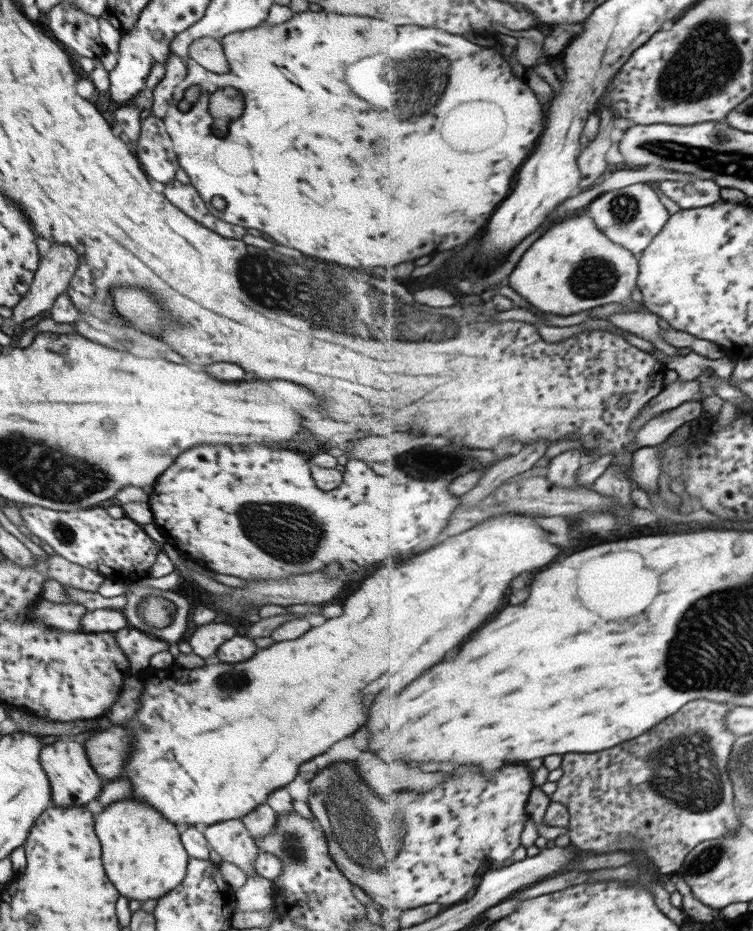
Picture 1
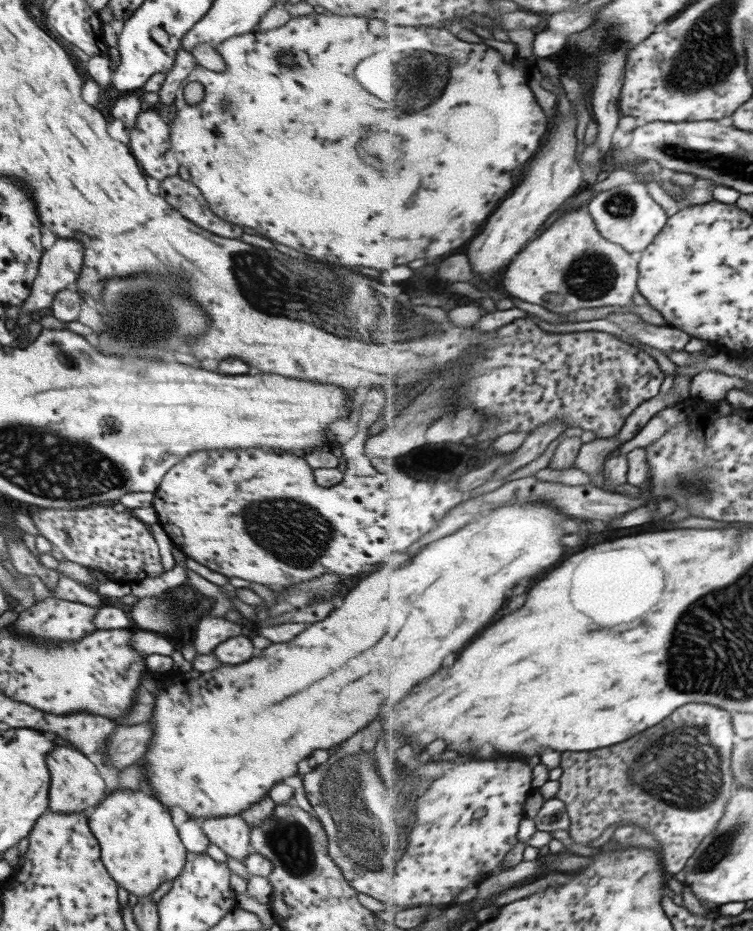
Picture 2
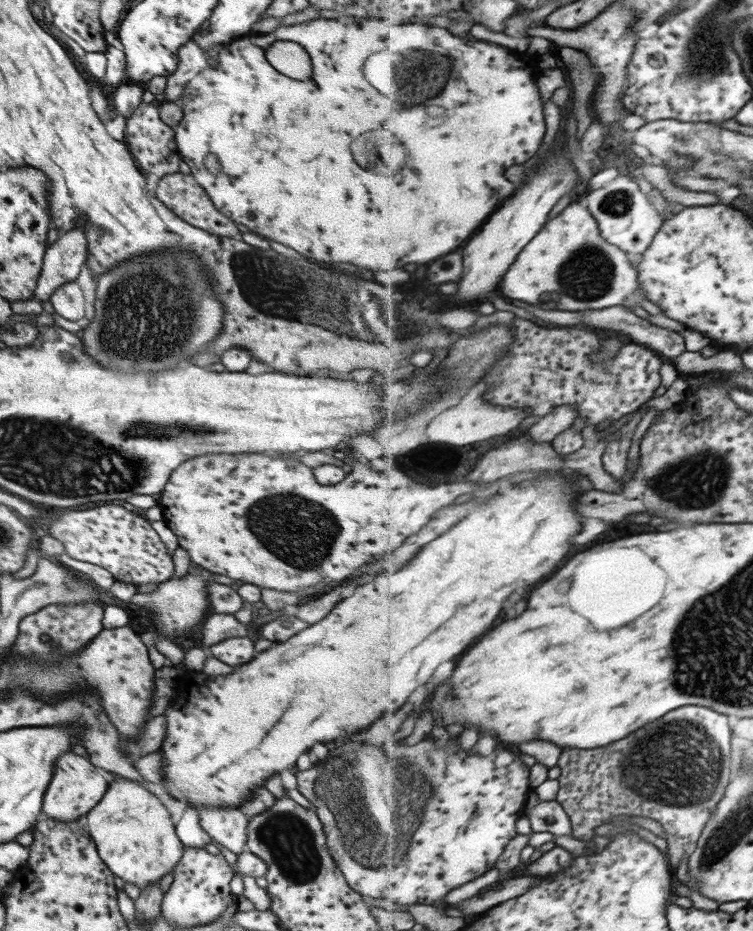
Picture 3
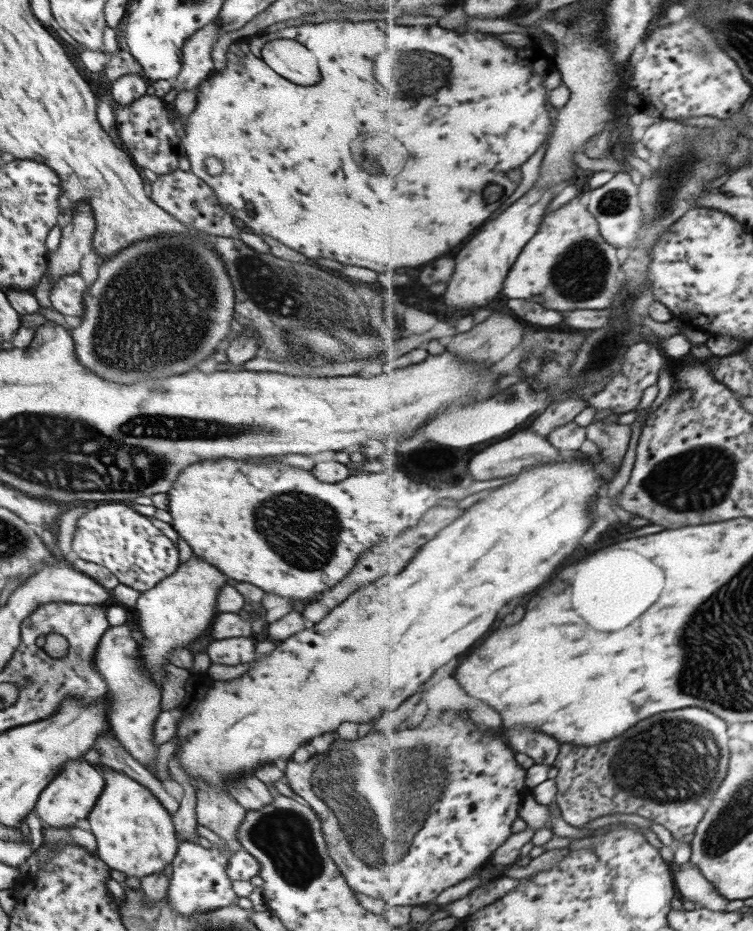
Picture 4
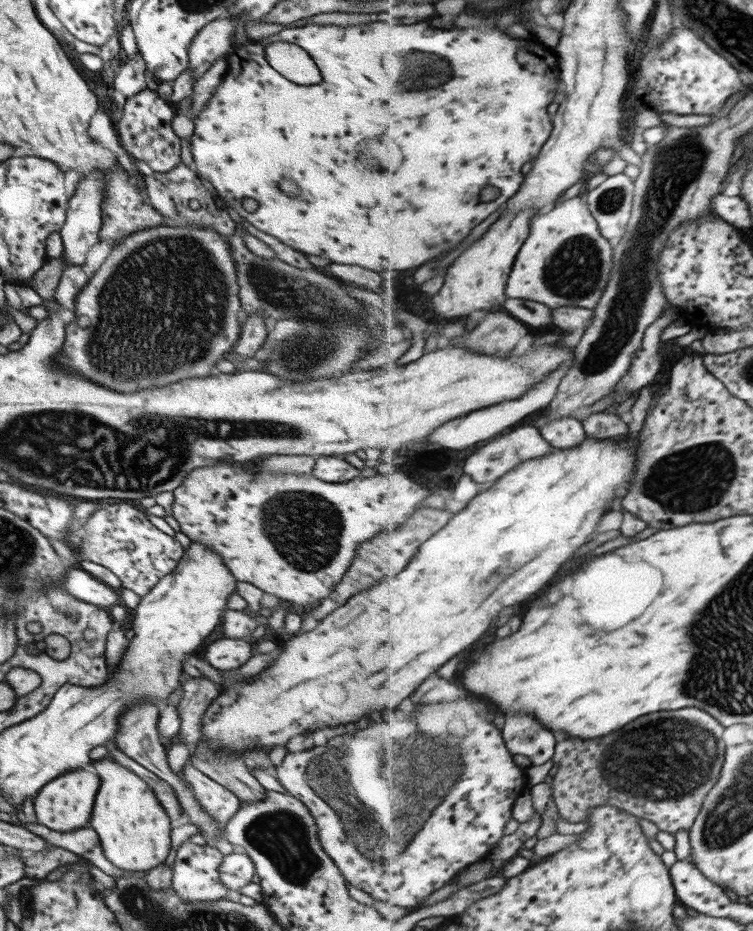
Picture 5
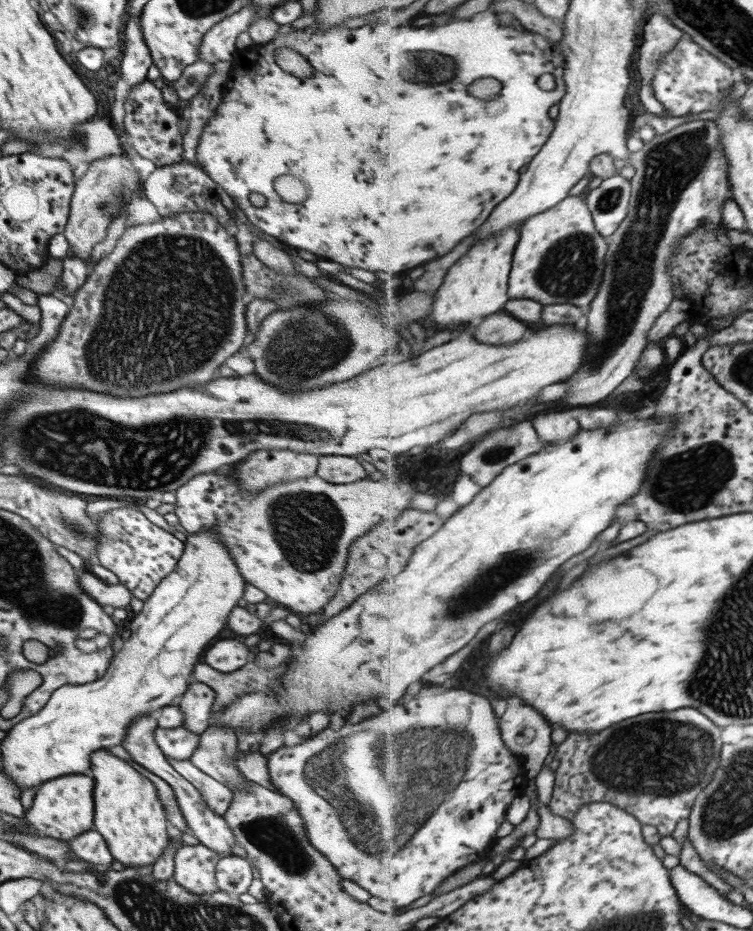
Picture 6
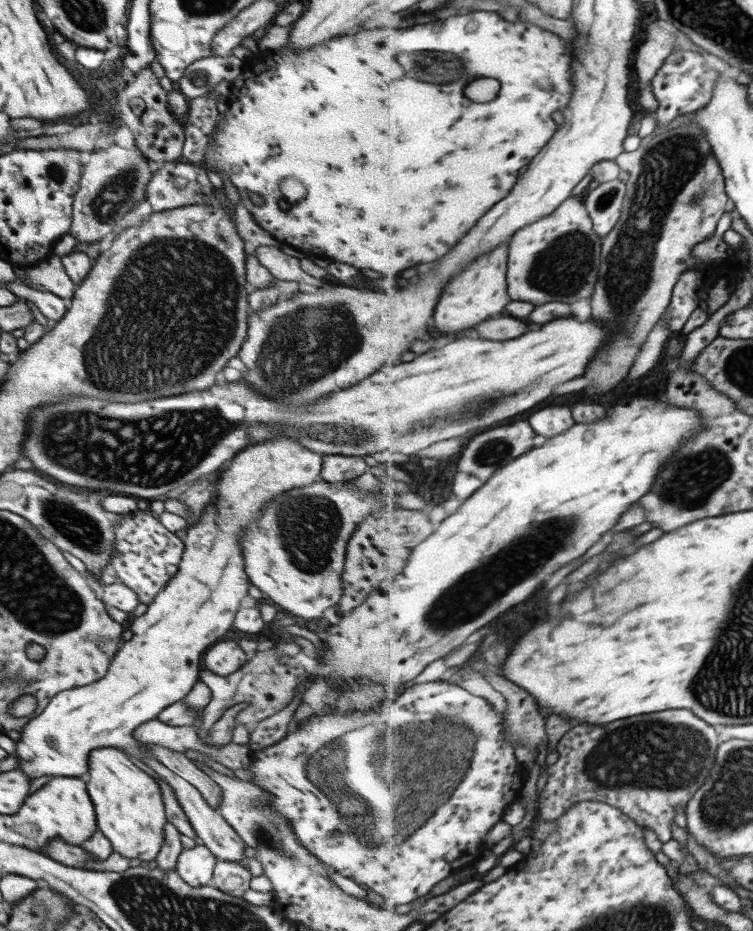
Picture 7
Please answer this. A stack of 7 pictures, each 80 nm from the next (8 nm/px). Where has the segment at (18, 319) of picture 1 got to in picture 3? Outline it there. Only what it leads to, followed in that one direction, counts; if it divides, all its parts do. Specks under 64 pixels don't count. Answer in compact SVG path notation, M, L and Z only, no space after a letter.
M81 225L74 226L71 230L66 230L63 234L50 244L45 250L42 258L40 273L34 288L33 300L41 302L48 300L50 294L62 284L75 280L81 270L83 261L87 256L87 232Z

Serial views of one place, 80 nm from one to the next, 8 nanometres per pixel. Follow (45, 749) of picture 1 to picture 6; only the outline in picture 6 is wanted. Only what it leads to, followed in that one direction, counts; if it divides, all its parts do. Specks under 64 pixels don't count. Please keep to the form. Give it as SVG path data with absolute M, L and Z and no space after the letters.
M69 774L43 781L37 786L32 804L24 810L22 819L28 824L26 834L71 840L93 828L93 779L86 774Z

